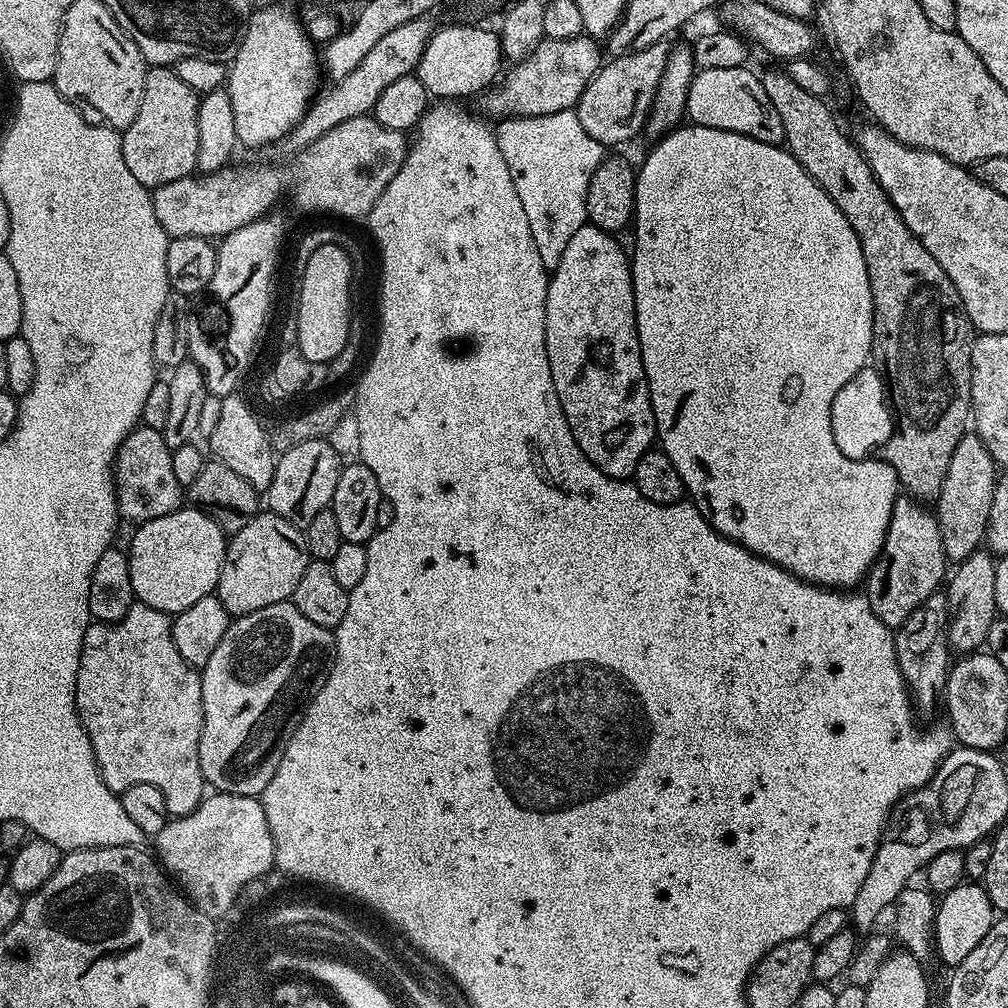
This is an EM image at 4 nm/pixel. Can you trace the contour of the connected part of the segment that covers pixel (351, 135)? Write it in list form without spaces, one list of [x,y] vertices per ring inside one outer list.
[[[371,115],[350,118],[342,122],[342,126],[334,126],[322,138],[318,138],[310,146],[295,153],[292,169],[288,176],[280,168],[244,168],[241,172],[225,170],[211,174],[193,174],[186,178],[178,178],[178,182],[166,182],[152,192],[152,205],[158,222],[162,222],[162,230],[168,237],[173,236],[207,236],[223,238],[234,234],[234,230],[242,230],[255,220],[261,220],[273,211],[272,208],[280,200],[284,187],[292,187],[292,200],[304,212],[333,212],[336,216],[367,217],[378,202],[382,190],[390,186],[390,178],[398,174],[402,162],[406,158],[410,140],[405,133],[398,130],[386,130]]]

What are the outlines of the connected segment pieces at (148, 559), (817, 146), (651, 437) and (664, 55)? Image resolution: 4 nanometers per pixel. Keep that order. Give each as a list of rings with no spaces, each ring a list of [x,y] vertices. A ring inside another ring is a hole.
[[[182,506],[177,512],[162,514],[162,518],[154,518],[139,525],[133,532],[136,533],[132,536],[132,545],[127,545],[126,551],[130,566],[130,586],[133,597],[139,603],[154,606],[154,610],[175,614],[215,593],[228,540],[224,529],[214,517],[195,506]]]
[[[780,70],[780,72],[763,73],[762,79],[766,95],[770,97],[770,103],[774,106],[774,110],[778,110],[779,116],[782,117],[784,144],[788,151],[814,178],[814,182],[818,182],[818,186],[822,186],[822,190],[834,201],[838,206],[838,210],[842,210],[842,214],[846,214],[846,222],[850,222],[854,234],[858,234],[858,242],[862,246],[862,258],[866,258],[866,274],[870,278],[870,290],[872,291],[871,359],[873,361],[877,360],[875,363],[882,369],[883,377],[887,381],[887,389],[890,393],[891,406],[894,409],[895,417],[895,428],[892,436],[878,449],[879,459],[885,460],[894,469],[899,487],[907,495],[919,498],[924,502],[931,501],[942,490],[942,482],[946,482],[946,470],[950,470],[950,458],[954,454],[954,446],[958,446],[960,439],[966,435],[967,428],[964,427],[969,427],[970,424],[970,413],[972,410],[970,386],[972,385],[972,342],[974,339],[974,329],[972,323],[968,320],[964,303],[960,301],[960,295],[954,286],[954,282],[950,282],[950,278],[946,278],[946,270],[942,270],[942,266],[938,266],[938,262],[934,262],[934,254],[930,254],[930,250],[926,250],[926,246],[922,246],[922,242],[918,242],[918,238],[910,230],[910,226],[906,226],[906,222],[902,222],[898,210],[882,190],[878,178],[874,178],[874,170],[870,170],[866,158],[861,154],[860,149],[856,147],[853,137],[849,133],[847,136],[840,129],[839,122],[832,117],[831,110],[824,105],[825,101],[819,96],[808,93],[807,90],[802,90],[802,86],[798,86],[798,82],[794,82],[794,78],[790,78],[787,71]]]
[[[584,223],[567,242],[560,264],[550,272],[544,307],[544,341],[554,390],[582,454],[586,454],[602,474],[622,480],[631,477],[638,458],[650,451],[657,435],[640,343],[635,336],[636,303],[630,256],[625,249],[624,252],[620,249],[616,240],[619,239],[613,233]]]
[[[661,42],[624,55],[615,55],[608,60],[609,64],[608,61],[601,63],[586,90],[582,90],[580,101],[575,106],[578,121],[582,122],[585,132],[603,146],[624,144],[634,139],[639,132],[643,133],[669,55],[669,45]]]

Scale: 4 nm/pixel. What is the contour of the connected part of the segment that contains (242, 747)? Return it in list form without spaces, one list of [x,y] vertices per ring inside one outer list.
[[[288,600],[278,602],[274,606],[262,606],[262,610],[254,610],[245,616],[235,617],[229,623],[226,634],[222,634],[222,642],[218,642],[214,654],[210,654],[210,662],[206,662],[206,666],[200,672],[204,721],[198,742],[198,766],[202,766],[205,785],[211,786],[217,792],[229,792],[239,796],[259,797],[264,793],[270,778],[274,778],[274,770],[278,770],[278,762],[282,762],[282,754],[286,750],[294,730],[298,730],[298,726],[308,709],[308,704],[316,697],[318,690],[322,690],[322,686],[332,669],[332,663],[335,661],[336,638],[333,629],[323,628],[314,622],[310,622],[310,618],[306,618],[306,614],[302,614],[302,610],[298,610]]]

